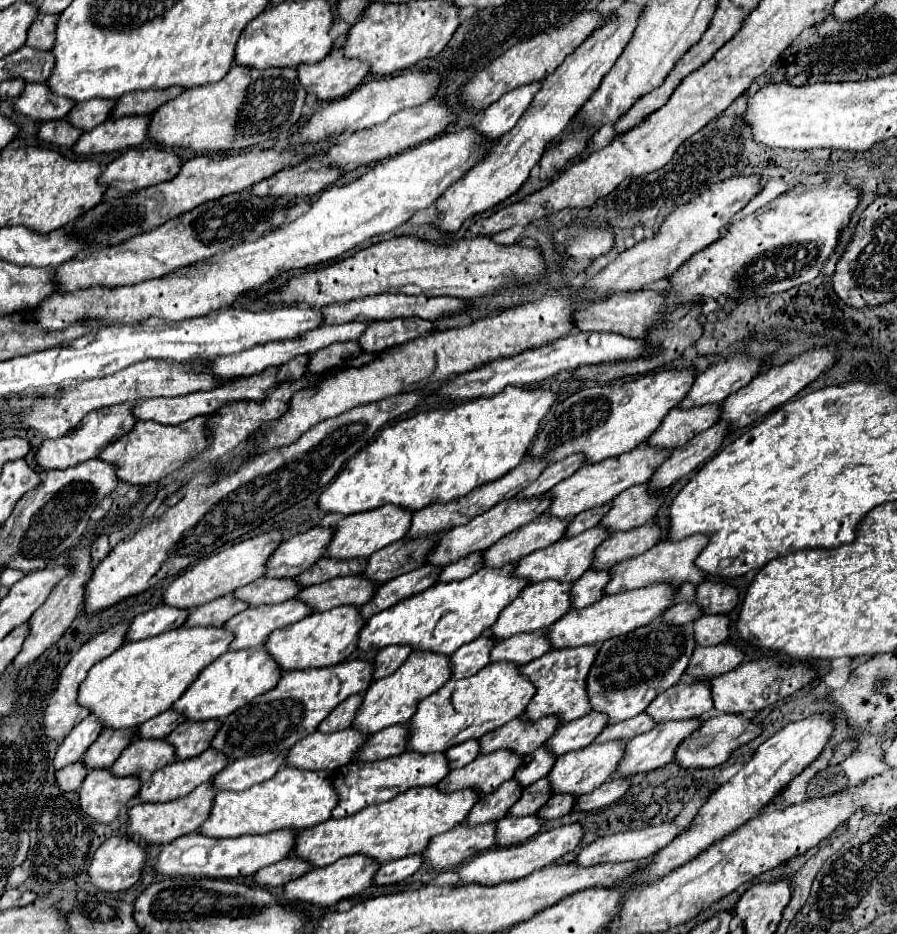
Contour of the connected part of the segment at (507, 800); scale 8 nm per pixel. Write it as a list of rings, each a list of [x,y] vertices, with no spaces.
[[[507,780],[491,794],[481,796],[481,800],[473,806],[471,814],[467,816],[465,824],[477,826],[483,822],[501,820],[509,812],[509,808],[515,804],[515,800],[521,798],[521,792],[523,792],[523,788],[517,784],[517,780]]]

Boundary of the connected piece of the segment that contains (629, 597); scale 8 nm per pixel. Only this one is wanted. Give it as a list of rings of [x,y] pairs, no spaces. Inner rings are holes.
[[[651,584],[641,590],[617,592],[617,594],[603,594],[603,598],[589,608],[571,608],[561,620],[557,620],[549,628],[549,640],[553,648],[567,648],[567,646],[583,646],[583,644],[597,644],[605,642],[613,636],[621,636],[633,632],[641,626],[647,626],[655,618],[671,608],[675,602],[675,584]]]

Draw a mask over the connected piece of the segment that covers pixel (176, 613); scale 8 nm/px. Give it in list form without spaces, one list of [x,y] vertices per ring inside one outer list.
[[[159,604],[155,608],[139,614],[131,622],[127,640],[143,640],[143,638],[151,638],[161,632],[167,632],[167,630],[175,630],[185,624],[187,616],[189,616],[189,610]]]

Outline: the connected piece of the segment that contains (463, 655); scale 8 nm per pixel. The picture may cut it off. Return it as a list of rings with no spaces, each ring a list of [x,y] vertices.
[[[479,636],[477,640],[461,646],[461,650],[457,650],[451,656],[451,662],[453,662],[453,680],[469,678],[477,670],[485,668],[491,662],[489,660],[489,652],[493,650],[493,644],[495,644],[493,636]]]

